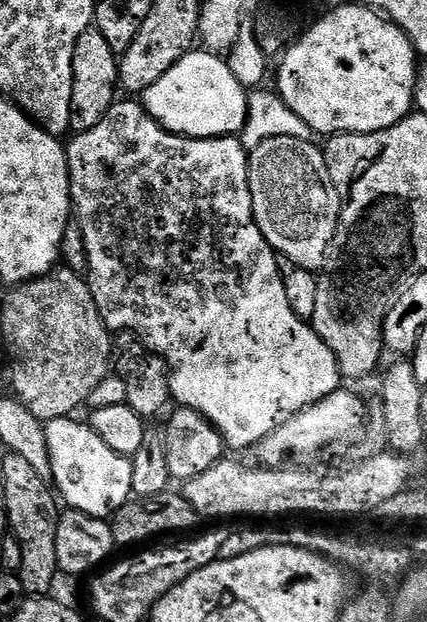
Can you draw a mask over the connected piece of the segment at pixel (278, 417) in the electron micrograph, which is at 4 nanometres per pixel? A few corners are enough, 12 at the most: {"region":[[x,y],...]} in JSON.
{"region":[[238,136],[66,142],[108,329],[254,450],[344,384]]}

